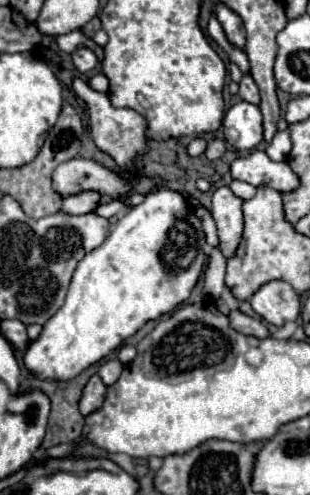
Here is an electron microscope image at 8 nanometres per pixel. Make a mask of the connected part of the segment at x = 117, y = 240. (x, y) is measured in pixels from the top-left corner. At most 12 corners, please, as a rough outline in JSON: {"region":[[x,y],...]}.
{"region":[[161,187],[77,265],[29,345],[73,379],[183,303],[201,219]]}

